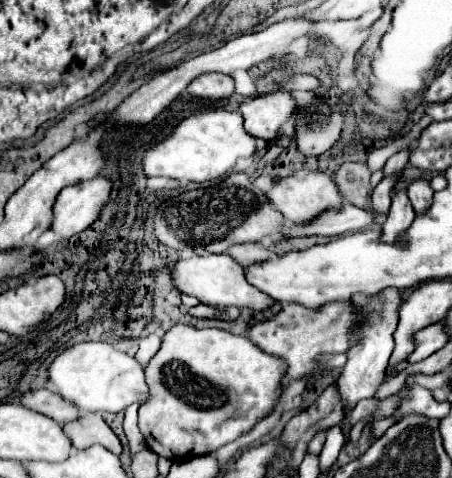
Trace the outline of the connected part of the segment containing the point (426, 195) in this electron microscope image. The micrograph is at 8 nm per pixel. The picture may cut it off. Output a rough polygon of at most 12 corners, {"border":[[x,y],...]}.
{"border":[[428,180],[408,186],[408,198],[416,214],[432,206],[432,188]]}

